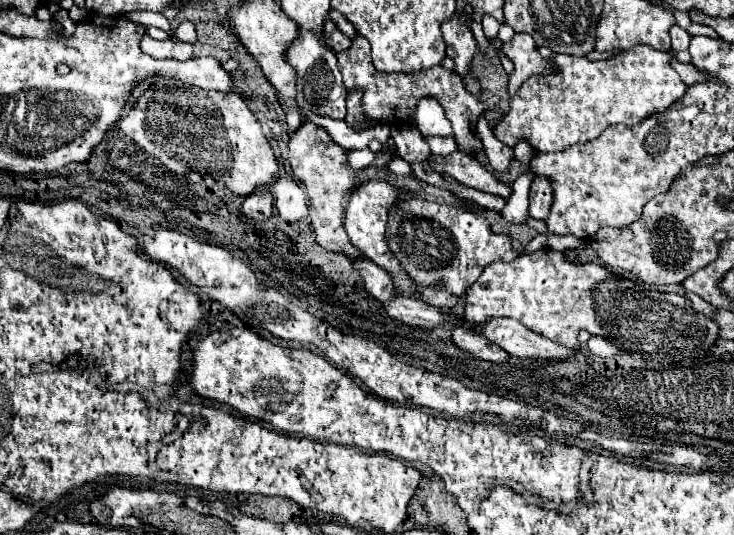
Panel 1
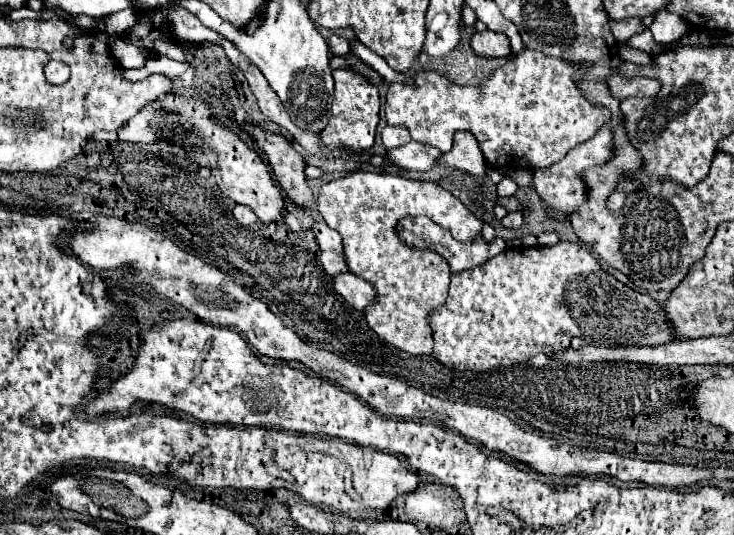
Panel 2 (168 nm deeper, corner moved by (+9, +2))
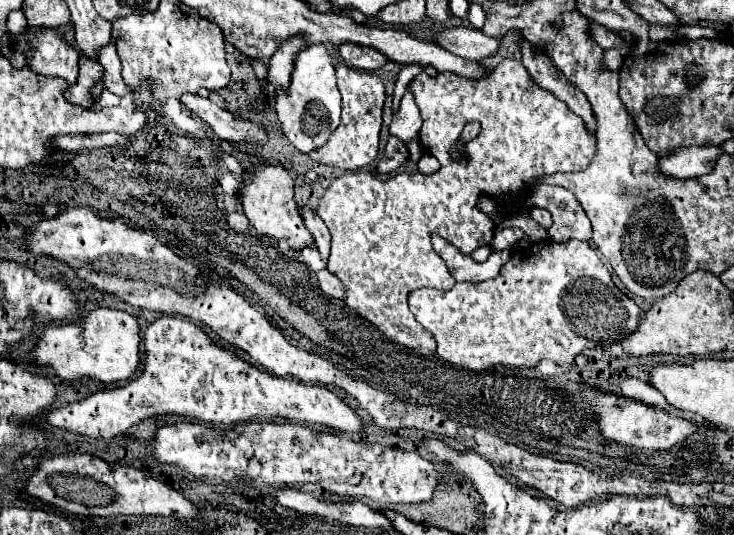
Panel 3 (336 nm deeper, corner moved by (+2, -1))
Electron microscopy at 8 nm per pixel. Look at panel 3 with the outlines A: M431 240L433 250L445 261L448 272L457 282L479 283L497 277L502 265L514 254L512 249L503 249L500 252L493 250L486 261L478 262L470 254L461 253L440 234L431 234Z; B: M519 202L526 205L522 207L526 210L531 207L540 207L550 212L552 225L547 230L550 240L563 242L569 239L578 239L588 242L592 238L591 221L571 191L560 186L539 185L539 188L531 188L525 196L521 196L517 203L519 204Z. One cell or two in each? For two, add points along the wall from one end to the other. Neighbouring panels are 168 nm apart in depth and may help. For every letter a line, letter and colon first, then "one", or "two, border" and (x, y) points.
A: one
B: one

